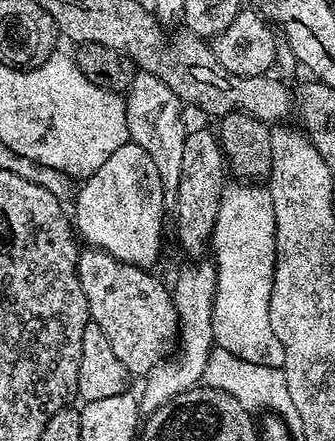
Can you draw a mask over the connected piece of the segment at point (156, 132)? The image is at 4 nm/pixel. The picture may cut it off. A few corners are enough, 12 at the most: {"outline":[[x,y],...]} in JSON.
{"outline":[[138,71],[126,90],[128,138],[158,167],[175,206],[188,134],[174,91]]}

